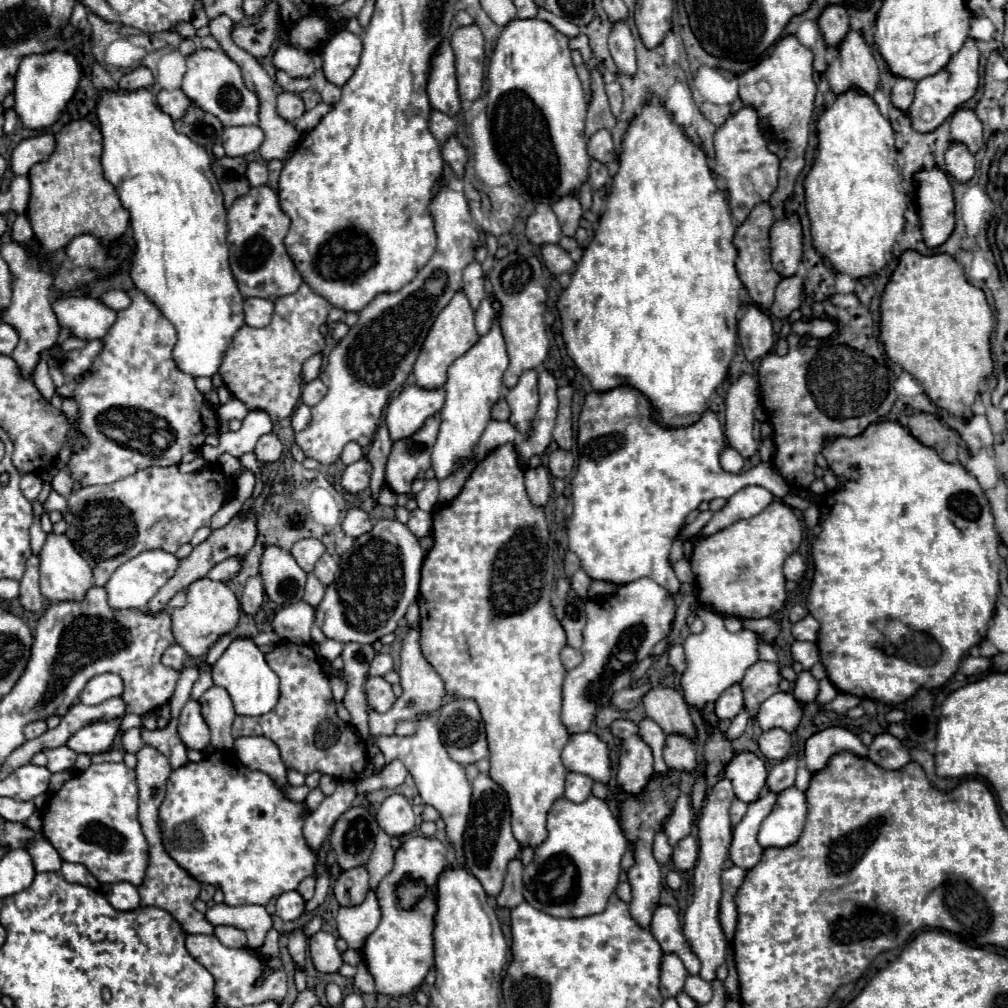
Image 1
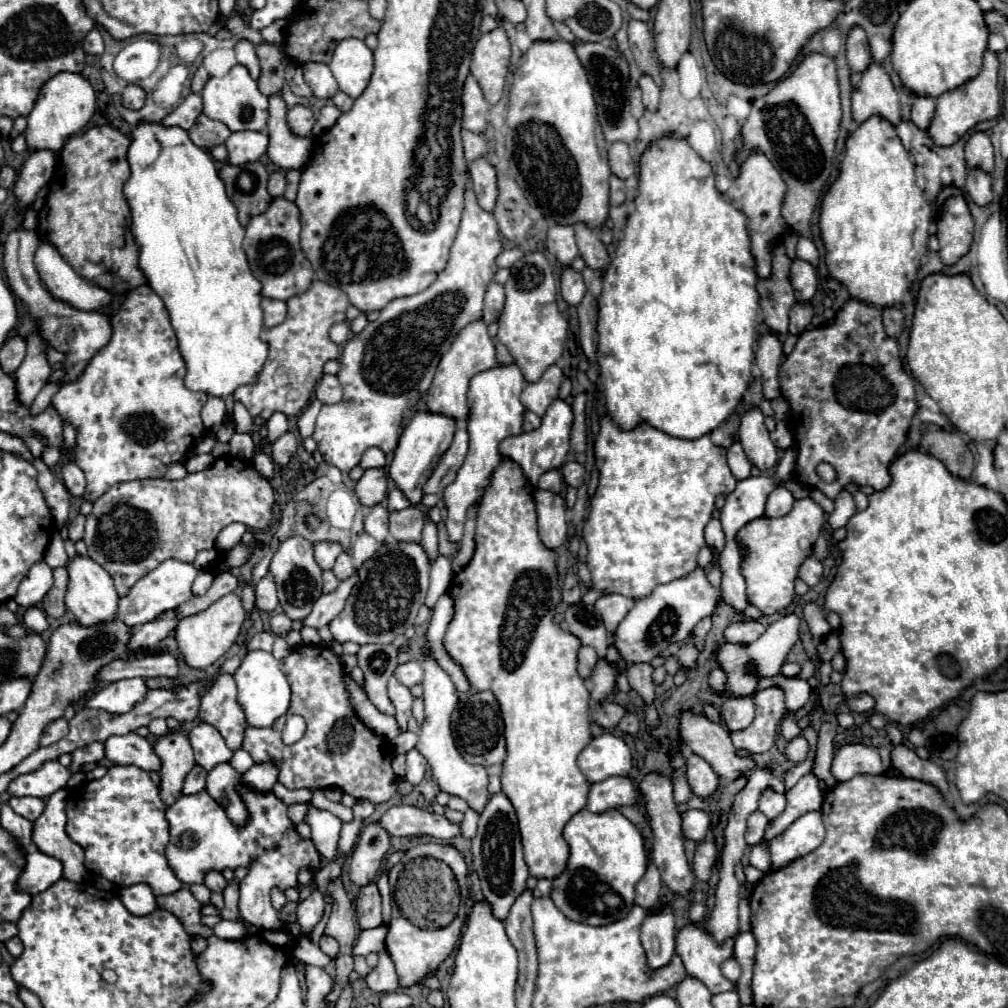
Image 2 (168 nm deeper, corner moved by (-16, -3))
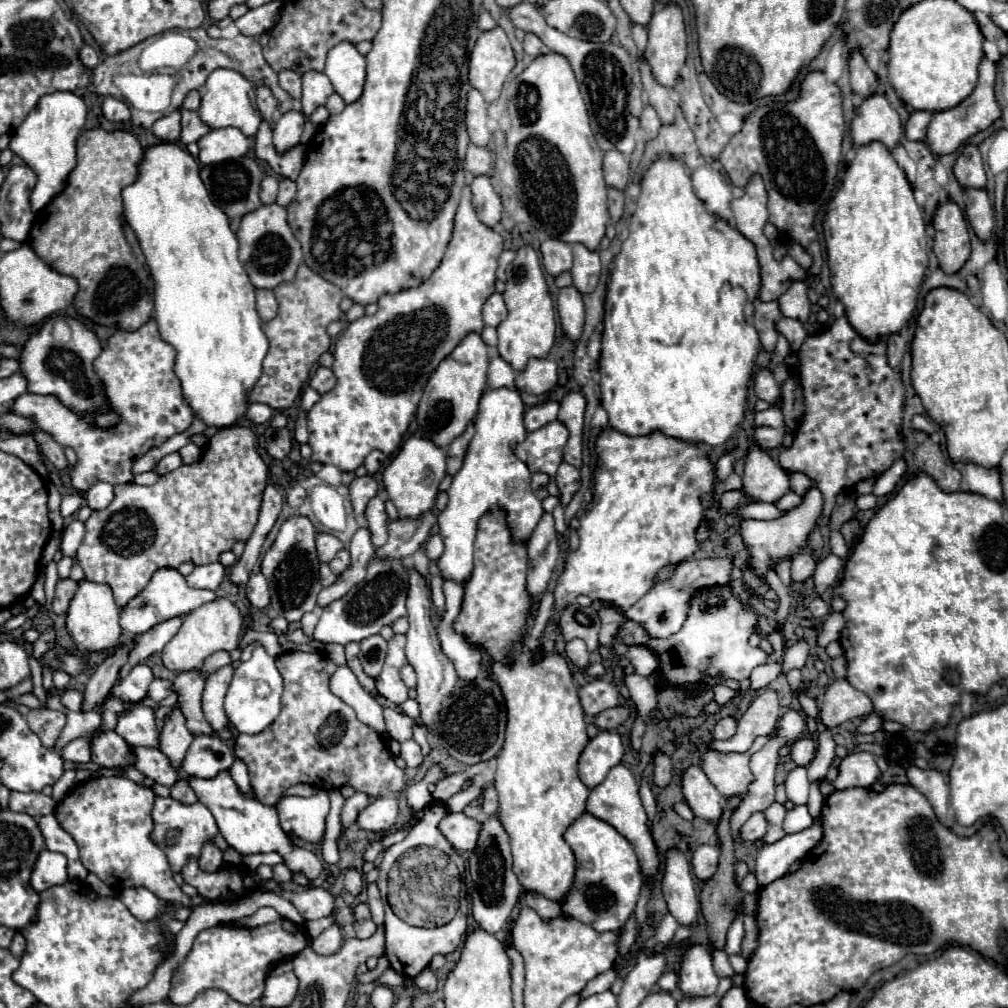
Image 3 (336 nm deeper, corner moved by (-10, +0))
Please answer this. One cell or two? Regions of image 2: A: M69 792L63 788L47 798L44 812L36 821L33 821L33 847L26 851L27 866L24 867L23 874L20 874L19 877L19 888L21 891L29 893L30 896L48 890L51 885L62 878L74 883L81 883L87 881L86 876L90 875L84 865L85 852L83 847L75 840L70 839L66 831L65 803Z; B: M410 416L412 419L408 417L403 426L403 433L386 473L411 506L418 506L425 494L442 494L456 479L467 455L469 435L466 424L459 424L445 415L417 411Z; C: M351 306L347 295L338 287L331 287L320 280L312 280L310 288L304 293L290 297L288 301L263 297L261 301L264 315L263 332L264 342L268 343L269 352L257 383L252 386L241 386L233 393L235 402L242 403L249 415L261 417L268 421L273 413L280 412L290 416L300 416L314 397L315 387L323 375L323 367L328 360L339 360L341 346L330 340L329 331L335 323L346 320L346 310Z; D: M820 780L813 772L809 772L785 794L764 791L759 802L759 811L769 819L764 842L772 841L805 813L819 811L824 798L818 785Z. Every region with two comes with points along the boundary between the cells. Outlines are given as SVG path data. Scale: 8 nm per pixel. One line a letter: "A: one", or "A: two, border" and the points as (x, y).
A: two, border (33, 847), (54, 856), (62, 865), (63, 877)
B: two, border (459, 424), (454, 431), (449, 446), (423, 485), (422, 489), (425, 493)
C: two, border (285, 301), (286, 314), (283, 321), (265, 328)
D: two, border (785, 794), (784, 810), (776, 818), (769, 820)

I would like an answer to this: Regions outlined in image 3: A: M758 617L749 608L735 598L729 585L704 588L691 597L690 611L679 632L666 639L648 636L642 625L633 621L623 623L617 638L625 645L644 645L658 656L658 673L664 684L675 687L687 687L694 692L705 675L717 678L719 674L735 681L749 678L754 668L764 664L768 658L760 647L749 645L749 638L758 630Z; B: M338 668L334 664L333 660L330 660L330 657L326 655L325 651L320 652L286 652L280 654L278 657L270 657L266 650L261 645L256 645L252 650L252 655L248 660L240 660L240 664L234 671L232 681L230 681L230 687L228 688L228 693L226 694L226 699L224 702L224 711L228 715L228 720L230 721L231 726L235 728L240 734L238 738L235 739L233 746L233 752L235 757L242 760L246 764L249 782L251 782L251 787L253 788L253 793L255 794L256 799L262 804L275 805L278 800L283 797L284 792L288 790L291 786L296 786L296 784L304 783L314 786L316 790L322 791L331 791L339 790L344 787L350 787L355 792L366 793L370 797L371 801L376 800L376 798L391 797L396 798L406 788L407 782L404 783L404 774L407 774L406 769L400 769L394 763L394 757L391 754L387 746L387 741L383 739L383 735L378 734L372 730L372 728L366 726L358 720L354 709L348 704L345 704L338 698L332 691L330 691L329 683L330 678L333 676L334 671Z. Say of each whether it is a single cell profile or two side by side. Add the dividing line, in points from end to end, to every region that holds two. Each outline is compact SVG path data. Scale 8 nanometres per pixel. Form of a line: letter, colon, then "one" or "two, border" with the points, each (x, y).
A: one
B: two, border (275, 658), (275, 666), (282, 679), (280, 711), (260, 731), (252, 734), (240, 733)

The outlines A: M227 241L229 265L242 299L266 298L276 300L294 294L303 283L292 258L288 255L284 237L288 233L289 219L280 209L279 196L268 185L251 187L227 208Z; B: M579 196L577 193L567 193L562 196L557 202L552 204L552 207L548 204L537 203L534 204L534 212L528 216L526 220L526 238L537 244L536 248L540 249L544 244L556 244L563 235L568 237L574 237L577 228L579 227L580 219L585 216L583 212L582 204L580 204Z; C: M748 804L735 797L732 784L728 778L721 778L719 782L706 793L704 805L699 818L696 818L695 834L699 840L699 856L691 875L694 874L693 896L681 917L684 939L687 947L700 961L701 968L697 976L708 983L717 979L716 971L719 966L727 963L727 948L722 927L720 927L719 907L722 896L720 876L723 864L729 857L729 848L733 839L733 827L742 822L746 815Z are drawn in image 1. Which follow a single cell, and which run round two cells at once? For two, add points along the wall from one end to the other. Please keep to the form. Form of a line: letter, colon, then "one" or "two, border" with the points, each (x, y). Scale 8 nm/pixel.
A: one
B: two, border (552, 207), (551, 210), (555, 214), (560, 225), (560, 231), (563, 234)
C: two, border (735, 797), (730, 802), (728, 808), (730, 822), (733, 826)

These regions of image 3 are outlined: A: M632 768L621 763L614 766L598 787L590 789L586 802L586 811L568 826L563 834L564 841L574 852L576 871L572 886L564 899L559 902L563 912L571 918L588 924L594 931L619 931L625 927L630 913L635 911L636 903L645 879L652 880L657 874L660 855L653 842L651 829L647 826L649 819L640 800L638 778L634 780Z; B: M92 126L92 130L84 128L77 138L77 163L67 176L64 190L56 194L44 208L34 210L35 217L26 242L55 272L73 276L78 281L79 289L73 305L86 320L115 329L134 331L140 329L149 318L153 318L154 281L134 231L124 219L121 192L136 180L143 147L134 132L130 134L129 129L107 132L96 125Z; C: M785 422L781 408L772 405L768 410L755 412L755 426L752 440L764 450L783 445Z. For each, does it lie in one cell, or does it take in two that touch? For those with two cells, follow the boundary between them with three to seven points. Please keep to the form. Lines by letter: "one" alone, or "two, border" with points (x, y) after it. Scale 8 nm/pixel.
A: two, border (585, 811), (613, 825), (632, 844), (639, 860), (641, 875), (644, 879)
B: one
C: two, border (754, 427), (768, 426), (782, 428)

